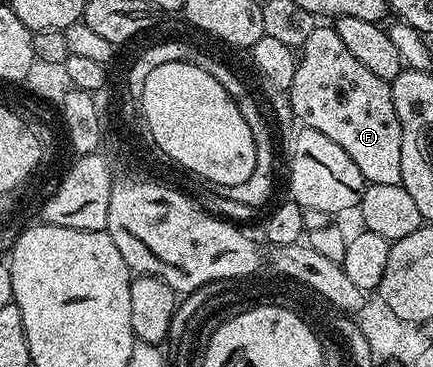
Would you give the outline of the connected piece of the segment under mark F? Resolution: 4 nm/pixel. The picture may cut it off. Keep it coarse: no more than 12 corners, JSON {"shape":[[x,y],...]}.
{"shape":[[317,25],[291,111],[337,141],[367,183],[397,185],[390,82]]}

